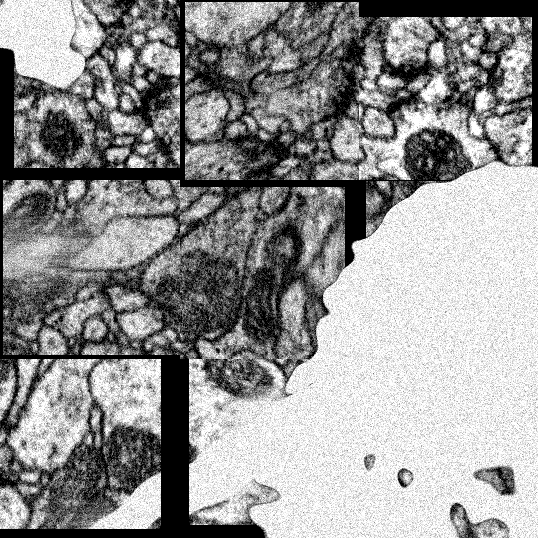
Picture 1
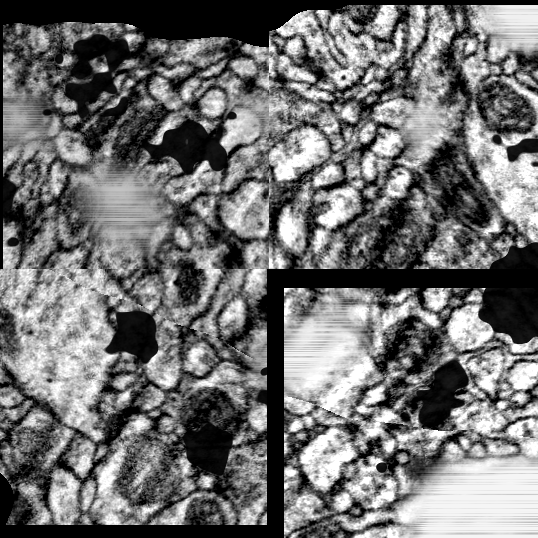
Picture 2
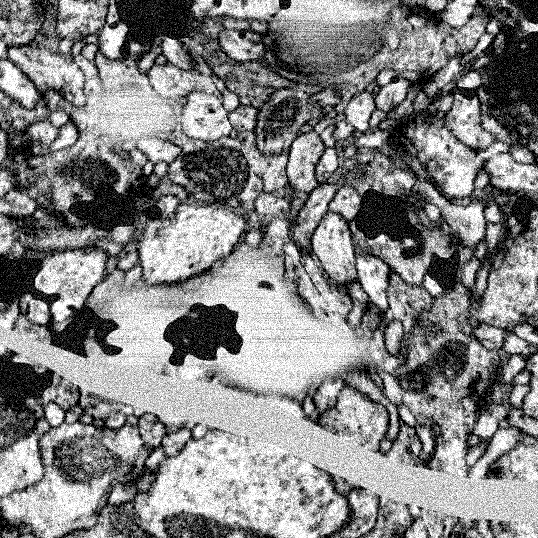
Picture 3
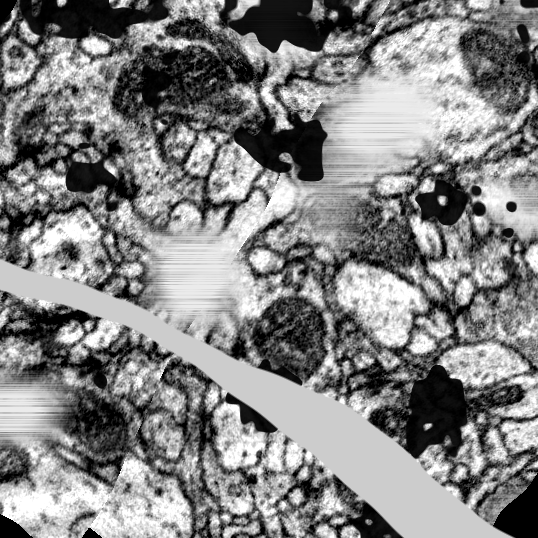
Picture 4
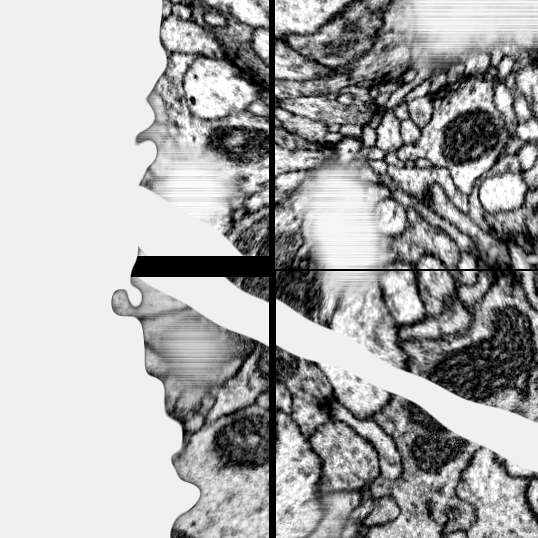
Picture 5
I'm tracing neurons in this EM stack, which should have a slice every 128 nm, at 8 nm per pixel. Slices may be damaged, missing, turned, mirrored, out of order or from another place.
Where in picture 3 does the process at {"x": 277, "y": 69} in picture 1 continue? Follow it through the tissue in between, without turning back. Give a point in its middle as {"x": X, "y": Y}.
{"x": 243, "y": 46}

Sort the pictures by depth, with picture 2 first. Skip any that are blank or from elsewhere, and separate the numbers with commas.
2, 3, 4, 5, 1

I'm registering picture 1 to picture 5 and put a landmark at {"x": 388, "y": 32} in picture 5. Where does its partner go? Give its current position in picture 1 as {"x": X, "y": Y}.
{"x": 348, "y": 9}

